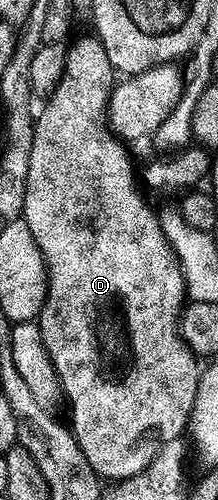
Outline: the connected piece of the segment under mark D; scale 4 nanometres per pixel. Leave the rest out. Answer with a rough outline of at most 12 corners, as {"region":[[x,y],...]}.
{"region":[[68,43],[21,212],[97,477],[186,433],[199,358],[160,221],[107,131],[113,65]]}

